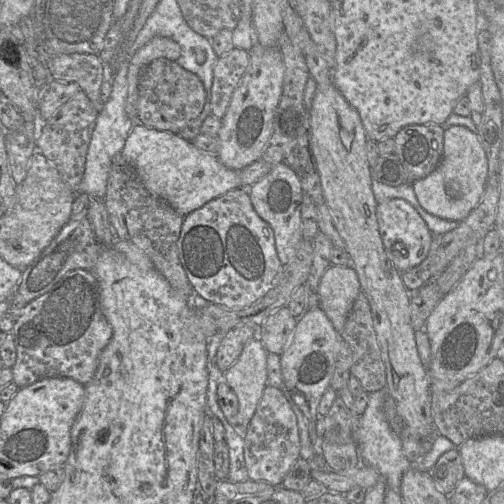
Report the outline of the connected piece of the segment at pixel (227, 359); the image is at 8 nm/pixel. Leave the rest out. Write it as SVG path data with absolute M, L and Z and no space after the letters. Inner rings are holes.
M242 325L228 331L228 333L224 336L216 353L217 367L223 373L225 373L236 362L245 345L255 338L256 328L260 327L255 325Z

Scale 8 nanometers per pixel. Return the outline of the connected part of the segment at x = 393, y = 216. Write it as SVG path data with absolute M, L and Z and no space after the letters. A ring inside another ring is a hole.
M393 198L378 203L376 216L385 252L396 269L401 273L406 272L426 258L434 234L408 201Z

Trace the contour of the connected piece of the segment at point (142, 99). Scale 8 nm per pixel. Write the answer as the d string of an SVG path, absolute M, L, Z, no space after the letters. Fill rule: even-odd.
M160 58L141 72L138 81L137 121L158 131L178 134L191 120L197 118L207 101L202 81L176 61Z

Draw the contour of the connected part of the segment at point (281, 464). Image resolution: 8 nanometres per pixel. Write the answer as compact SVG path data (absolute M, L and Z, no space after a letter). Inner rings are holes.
M267 385L244 433L244 460L248 479L279 487L292 465L300 458L296 415L282 390Z

